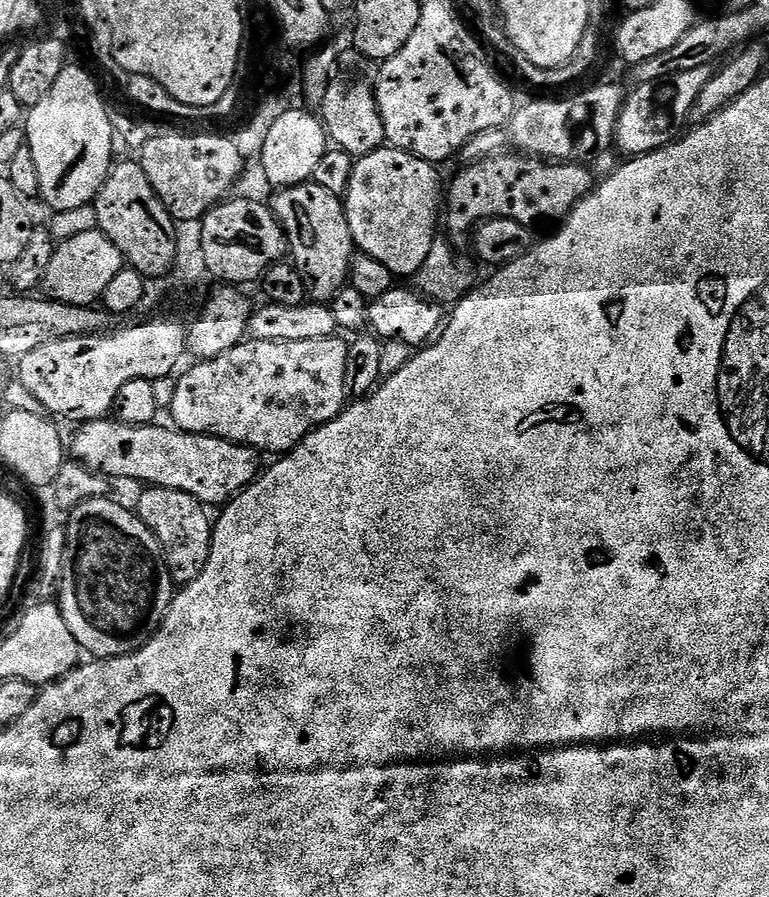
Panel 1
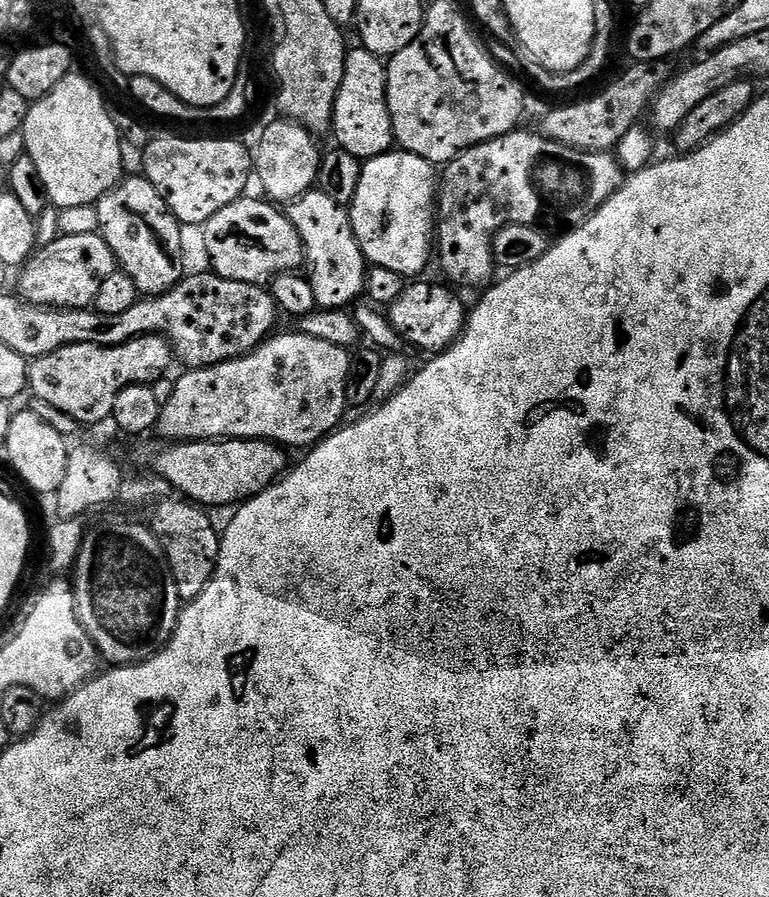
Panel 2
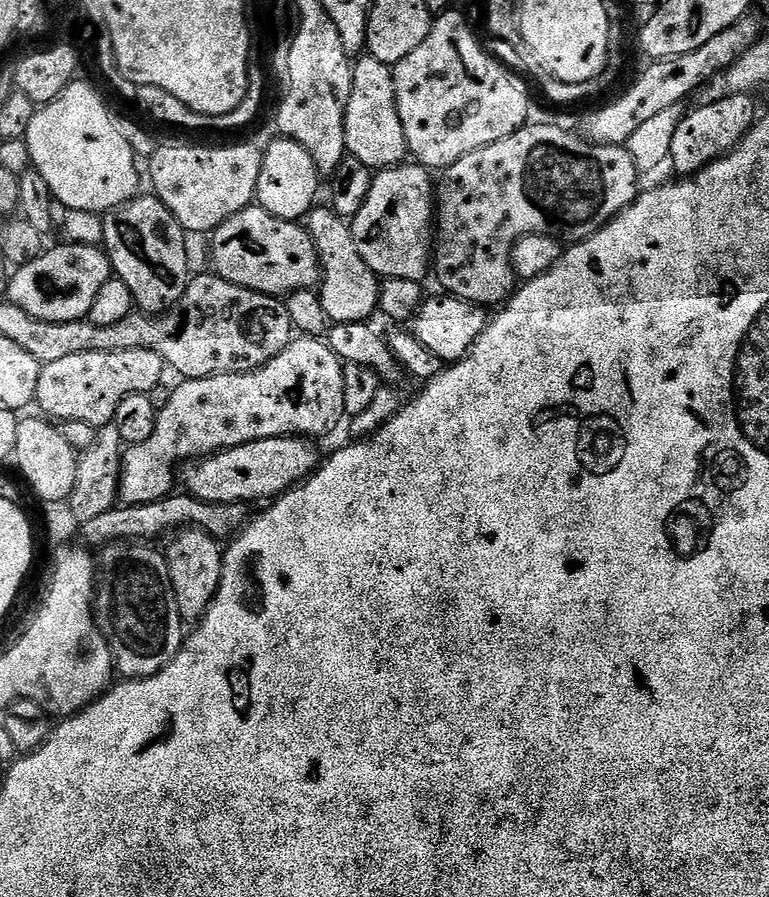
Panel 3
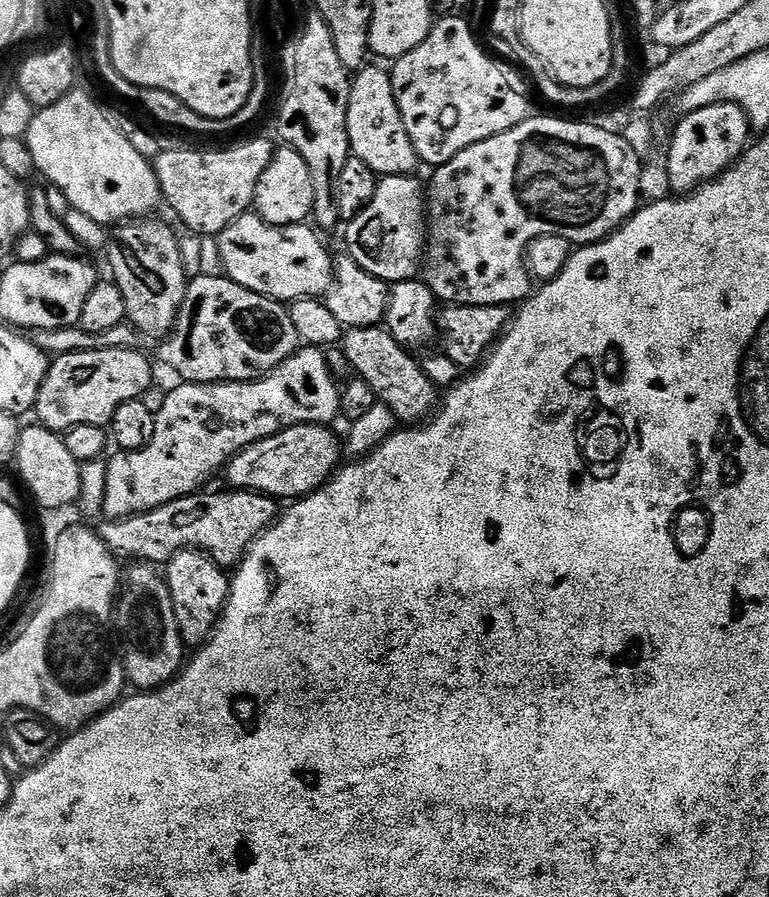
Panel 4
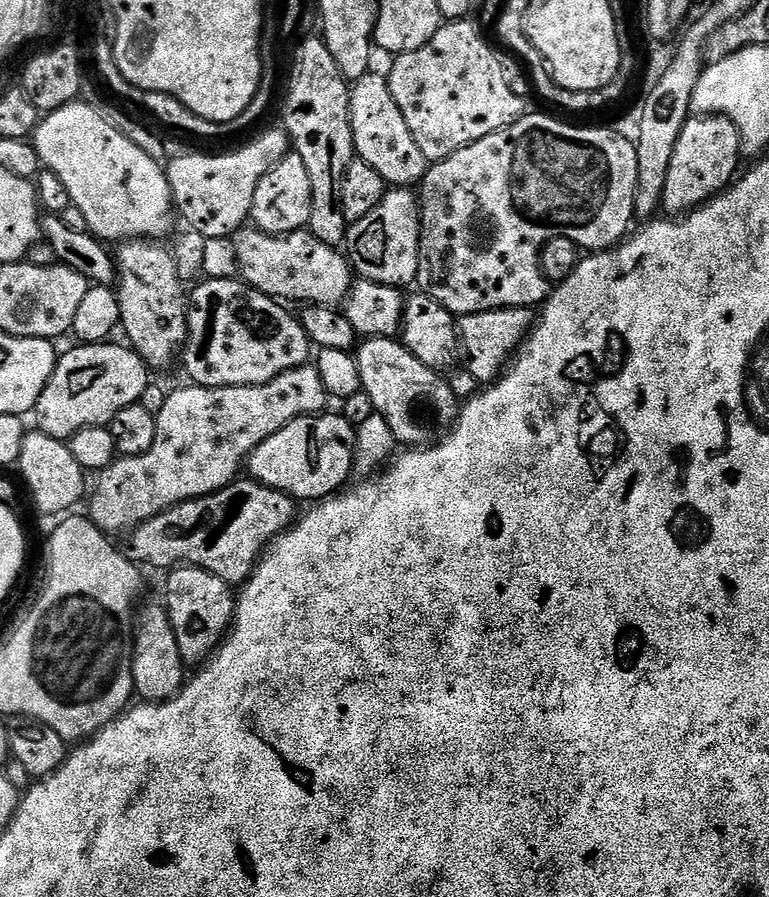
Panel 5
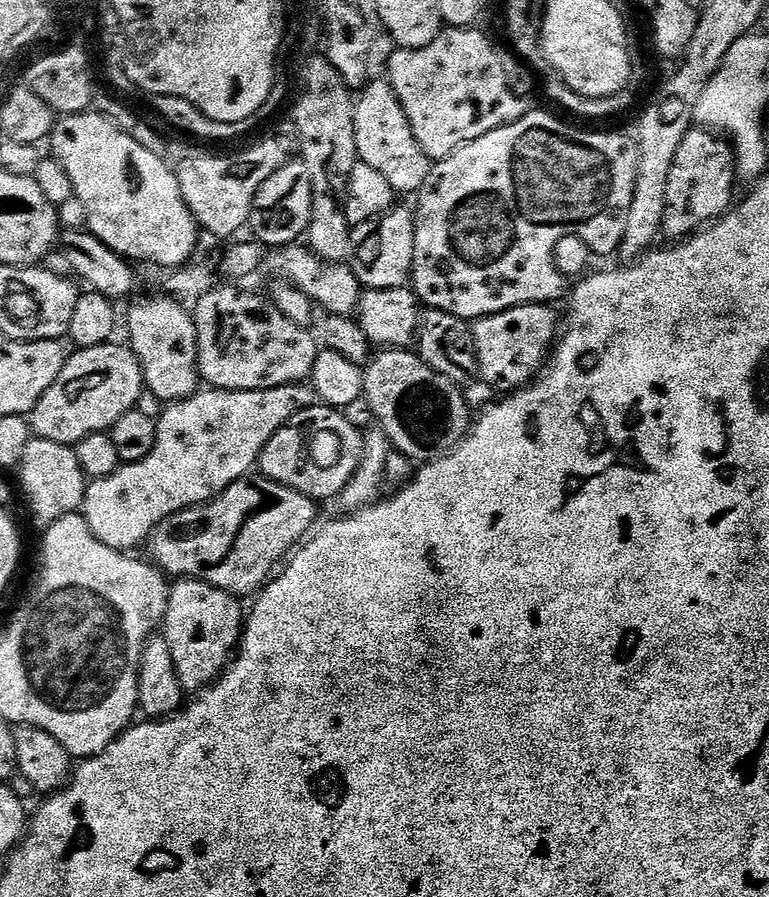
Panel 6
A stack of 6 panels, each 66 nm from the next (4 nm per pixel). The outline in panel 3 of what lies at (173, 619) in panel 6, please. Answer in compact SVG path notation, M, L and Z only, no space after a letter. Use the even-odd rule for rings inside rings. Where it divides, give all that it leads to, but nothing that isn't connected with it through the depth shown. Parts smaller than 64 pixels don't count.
M199 526L181 527L172 538L168 548L166 547L166 555L170 582L174 586L174 598L178 598L180 617L186 622L196 622L204 615L220 588L225 549L217 537L211 536Z

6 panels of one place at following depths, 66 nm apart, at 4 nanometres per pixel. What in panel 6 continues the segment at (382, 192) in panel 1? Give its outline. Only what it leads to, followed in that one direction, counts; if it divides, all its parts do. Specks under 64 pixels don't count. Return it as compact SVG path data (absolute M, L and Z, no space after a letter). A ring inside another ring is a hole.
M393 207L383 216L355 225L352 229L347 263L365 289L405 287L411 277L415 215L411 209L400 207Z

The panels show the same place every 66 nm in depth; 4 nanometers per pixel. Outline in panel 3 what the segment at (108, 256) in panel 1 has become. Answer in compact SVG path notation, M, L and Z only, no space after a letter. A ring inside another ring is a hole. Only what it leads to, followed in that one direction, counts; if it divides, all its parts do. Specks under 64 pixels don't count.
M64 242L61 248L49 247L38 258L19 265L8 282L7 303L22 306L26 314L44 322L83 320L94 306L94 298L106 282L113 279L112 263L103 247Z

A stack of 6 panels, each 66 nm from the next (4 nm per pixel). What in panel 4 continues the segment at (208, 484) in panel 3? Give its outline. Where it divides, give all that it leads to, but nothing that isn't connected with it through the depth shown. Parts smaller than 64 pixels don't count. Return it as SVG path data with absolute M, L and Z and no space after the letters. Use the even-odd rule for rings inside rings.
M299 424L293 428L281 428L278 434L259 440L256 444L251 444L249 448L243 448L226 465L227 487L241 492L260 492L263 496L271 496L280 502L295 502L302 496L309 496L311 492L323 488L341 467L342 440L341 437L339 440L331 432L332 430L331 427L323 424Z

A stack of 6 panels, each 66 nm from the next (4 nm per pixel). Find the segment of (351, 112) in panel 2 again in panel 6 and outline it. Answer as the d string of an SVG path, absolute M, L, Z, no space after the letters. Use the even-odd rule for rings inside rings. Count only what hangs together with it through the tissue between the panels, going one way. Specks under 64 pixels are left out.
M376 79L365 84L354 100L354 142L359 163L383 174L396 193L419 193L434 162L426 154L426 150L418 146L418 138L414 138L414 130L406 118L406 110L402 110L392 85L387 79Z

